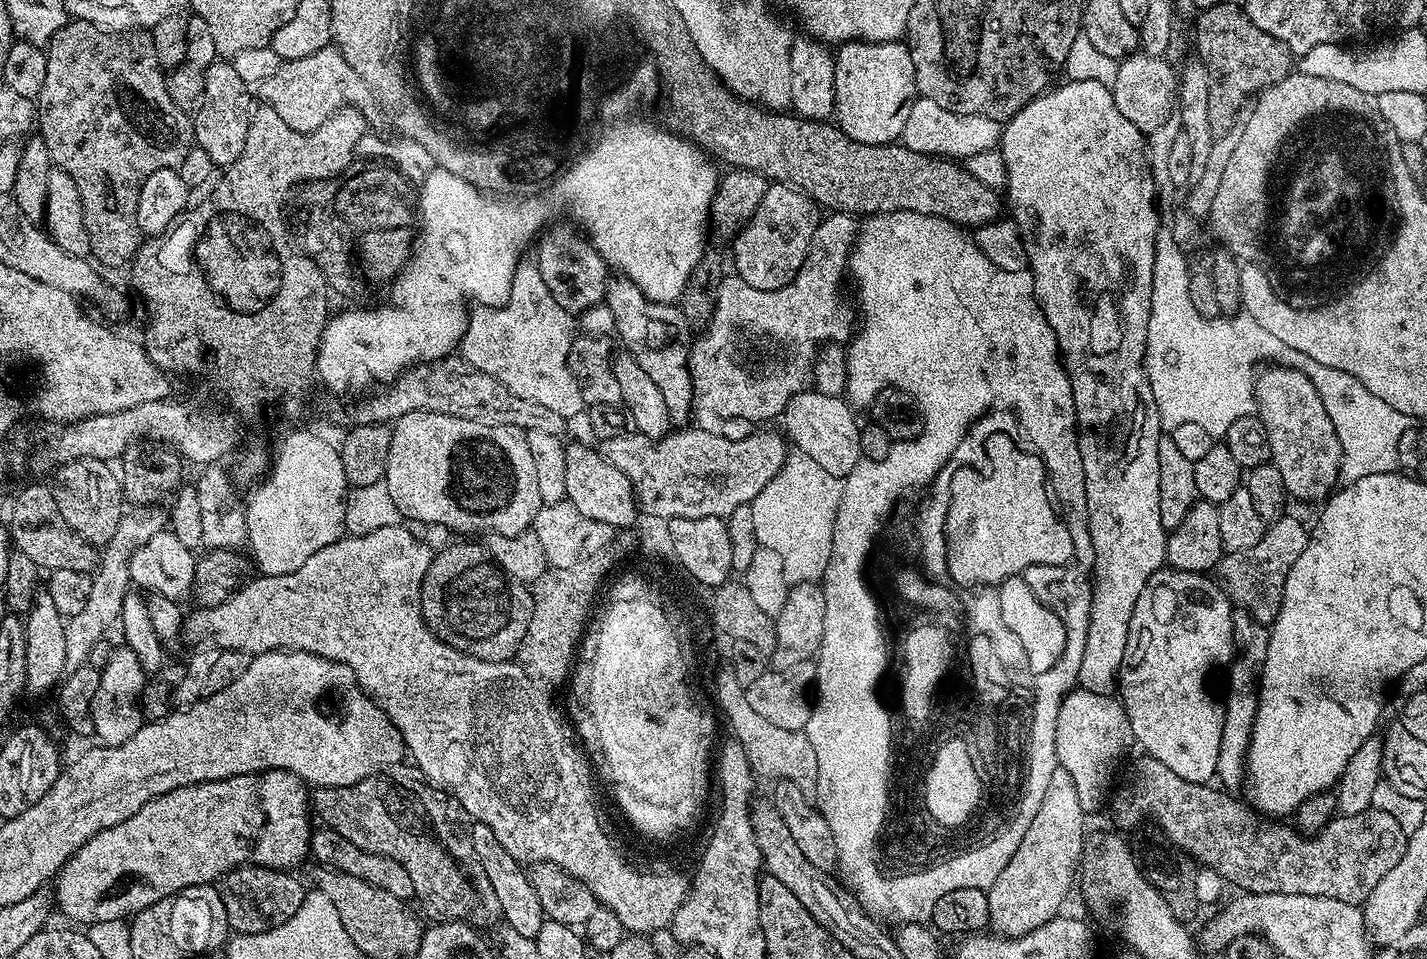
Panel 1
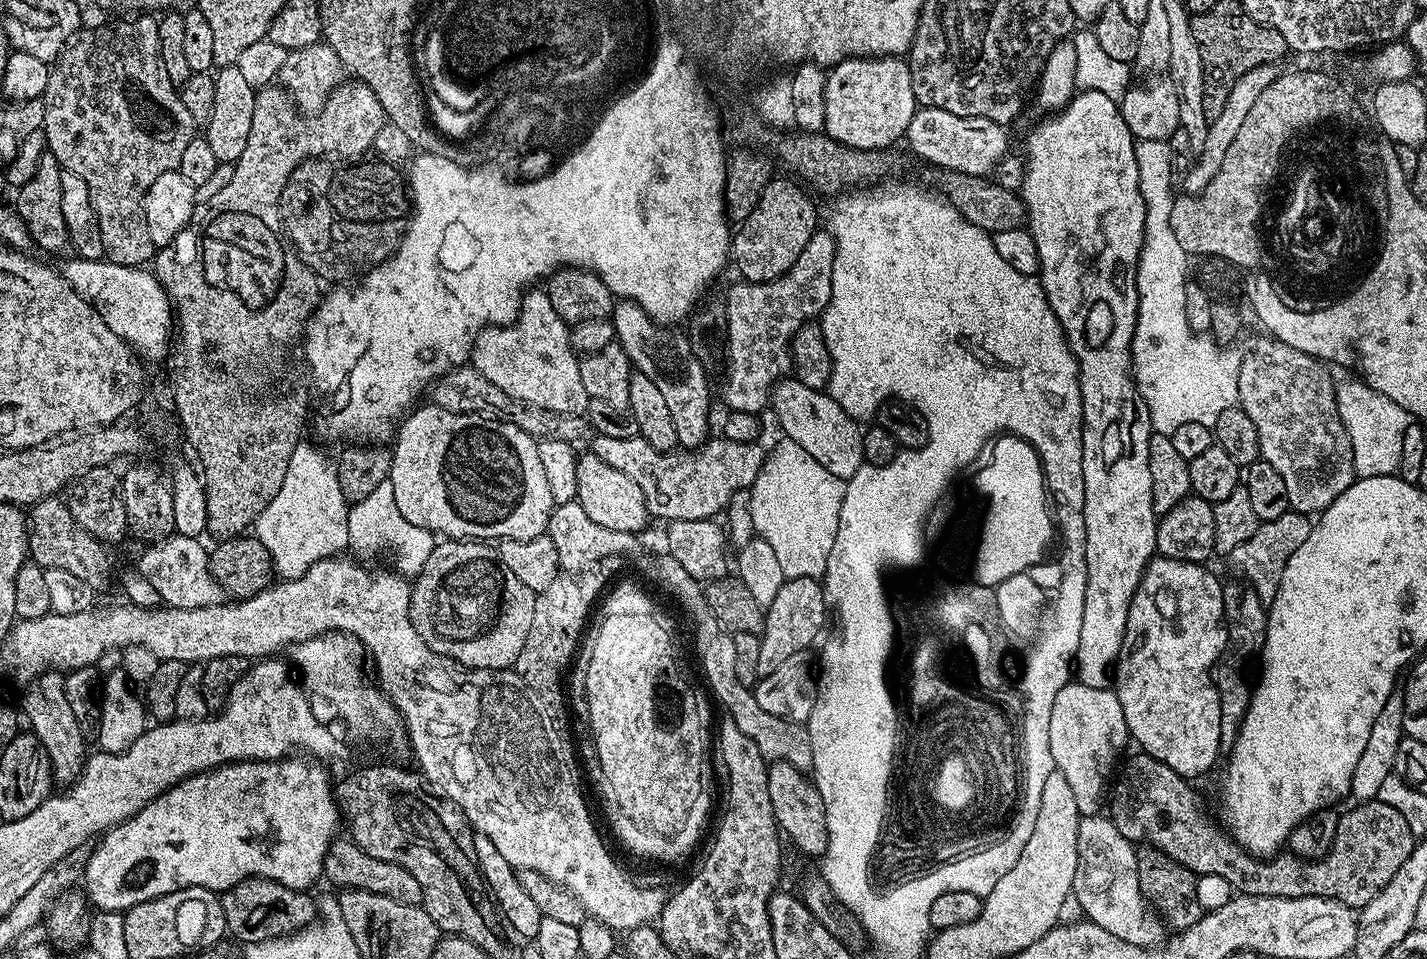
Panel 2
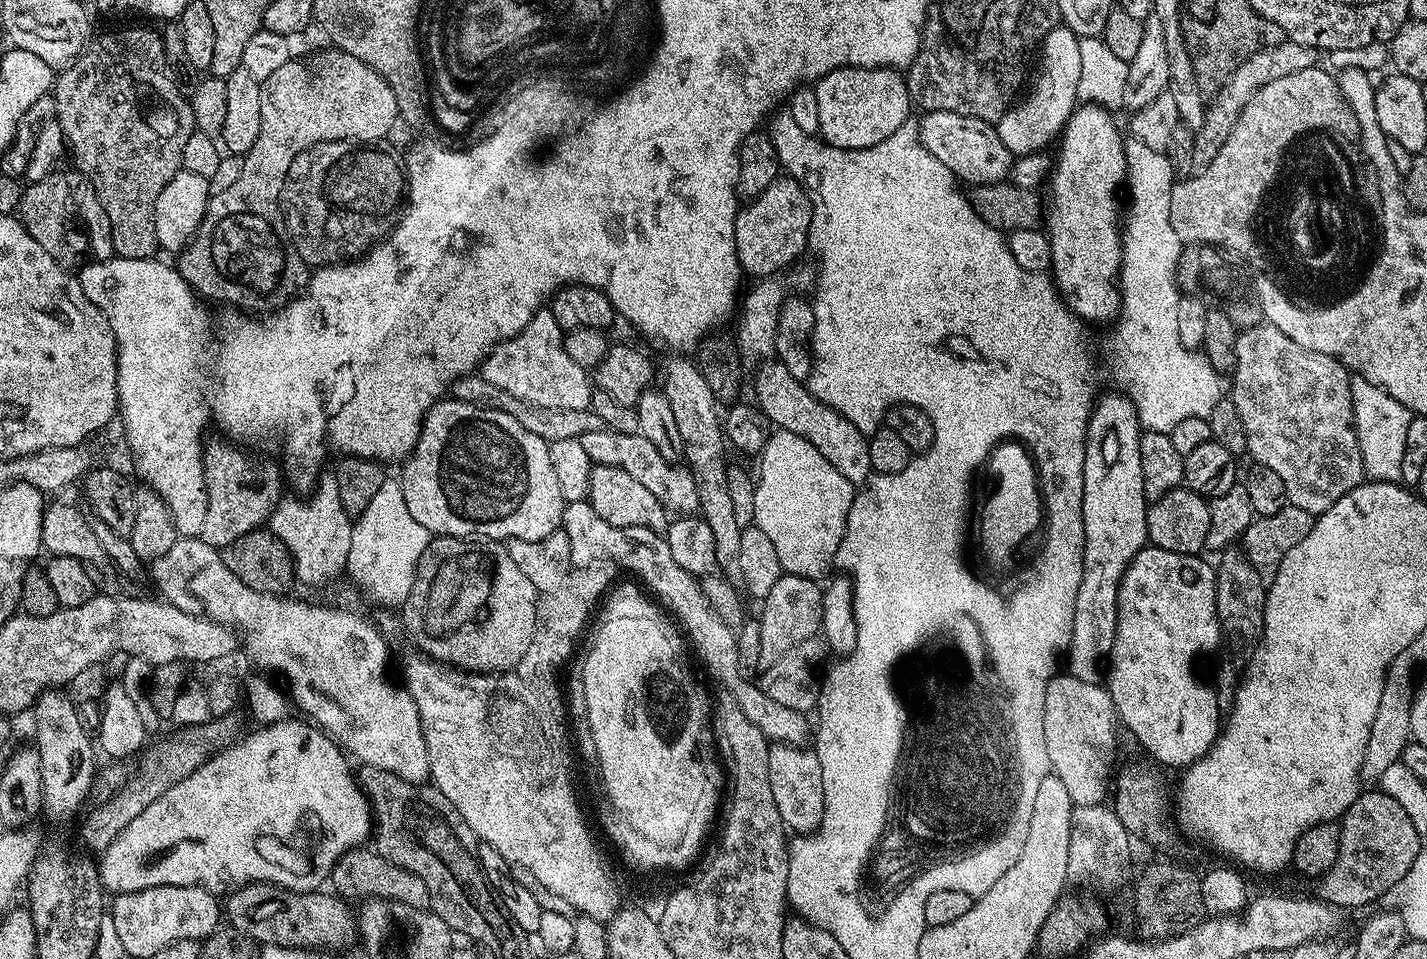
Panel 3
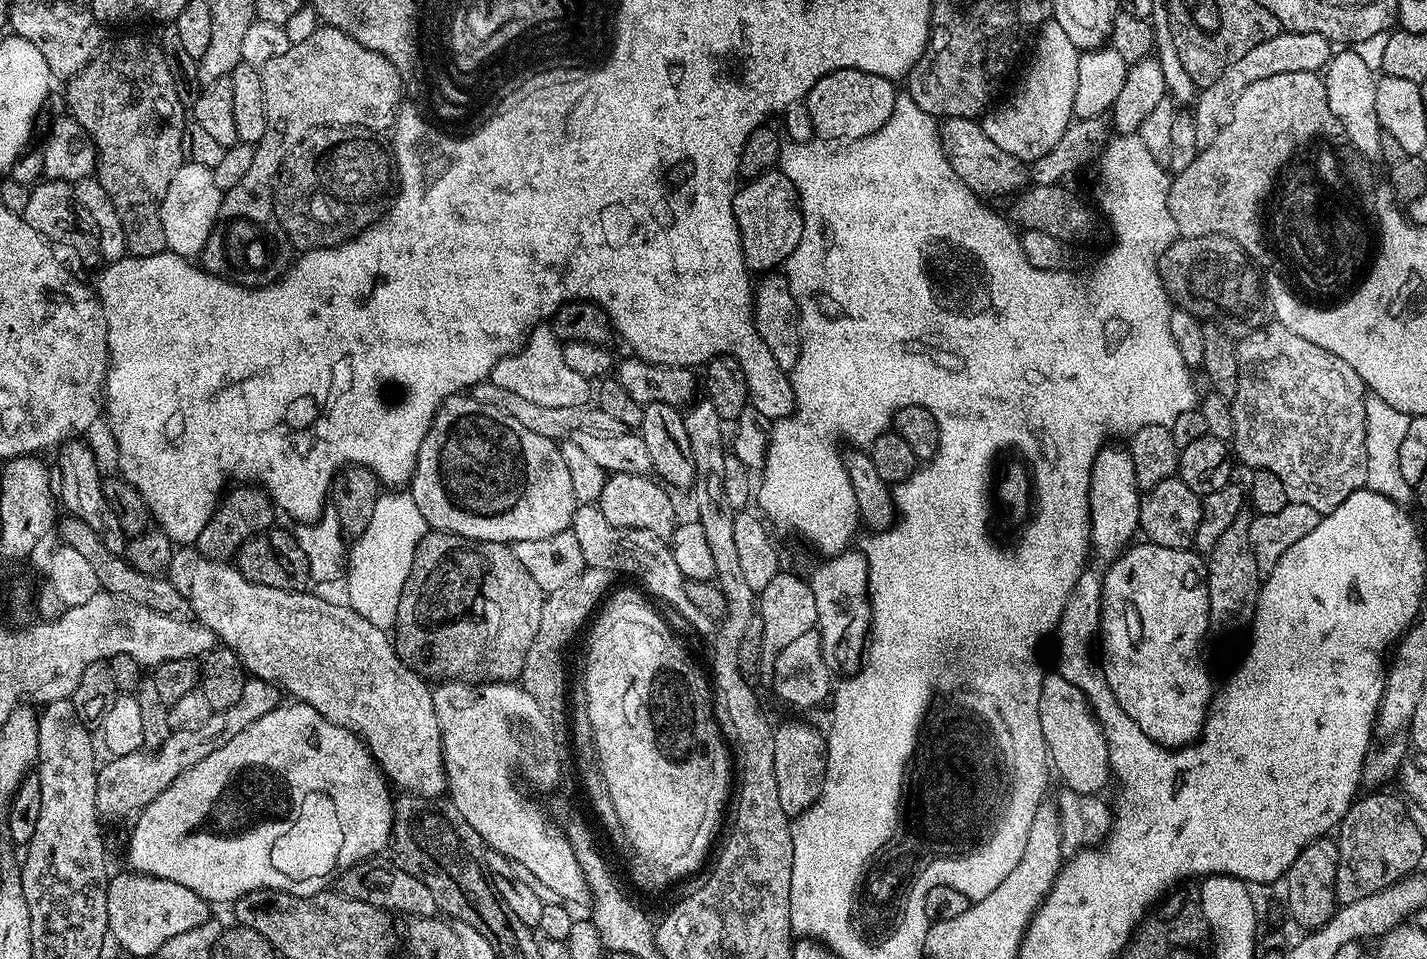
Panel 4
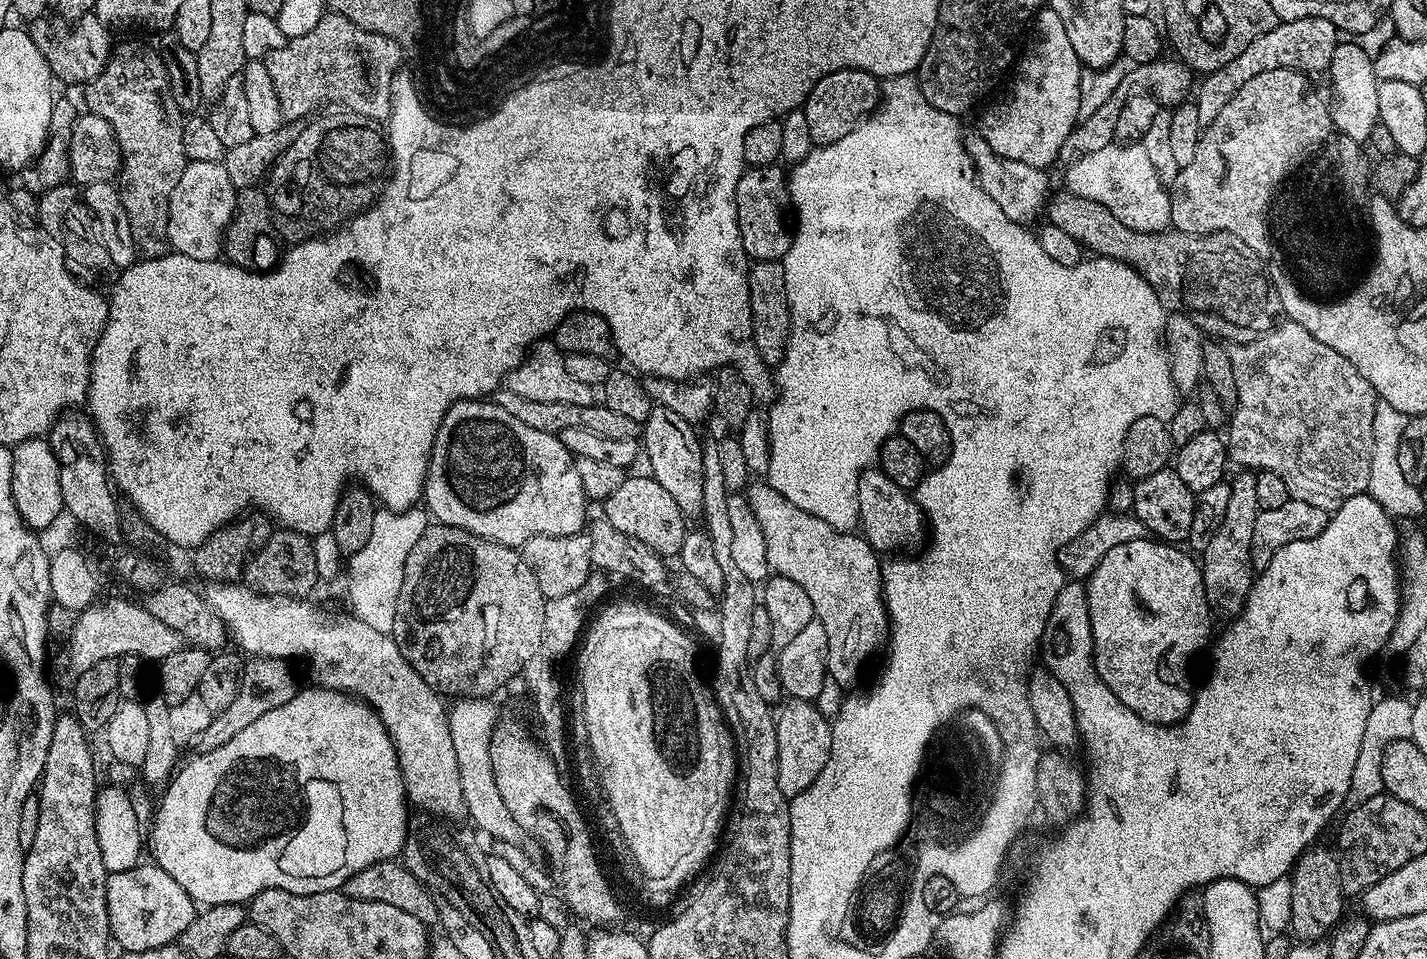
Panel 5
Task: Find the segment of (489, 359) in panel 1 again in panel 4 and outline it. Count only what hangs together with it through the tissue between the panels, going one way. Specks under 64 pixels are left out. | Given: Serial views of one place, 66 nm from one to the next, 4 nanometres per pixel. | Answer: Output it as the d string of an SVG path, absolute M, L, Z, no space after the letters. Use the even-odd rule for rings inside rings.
M541 326L535 328L528 336L528 339L521 344L517 352L502 358L498 366L494 366L490 382L494 386L502 386L502 390L510 390L513 394L519 394L529 402L538 406L578 406L585 407L588 400L593 399L594 392L590 389L590 381L582 378L575 370L566 366L562 359L564 344L552 333L551 327Z

